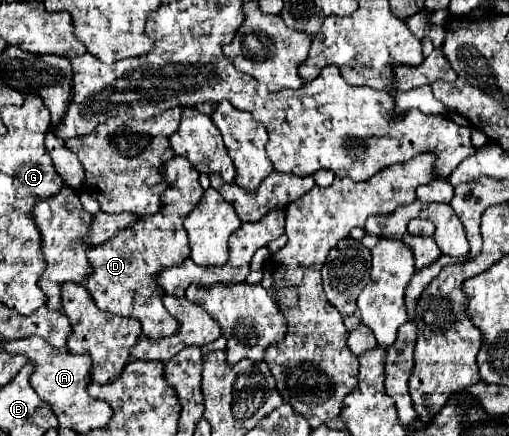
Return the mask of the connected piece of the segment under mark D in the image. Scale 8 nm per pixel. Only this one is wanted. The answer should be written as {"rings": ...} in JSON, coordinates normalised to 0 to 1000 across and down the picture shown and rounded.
{"rings":[[[342,358],[338,367],[330,367],[314,385],[314,404],[330,422],[330,436],[354,440],[358,454],[330,459],[326,450],[318,450],[318,477],[303,495],[283,495],[259,518],[236,528],[212,555],[177,564],[169,573],[169,592],[177,601],[169,661],[177,665],[189,702],[232,725],[267,729],[291,775],[338,771],[350,757],[350,739],[318,702],[322,665],[314,665],[314,656],[303,647],[303,628],[310,628],[326,610],[354,606],[373,587],[358,500],[365,500],[381,482],[401,445],[389,417],[389,390],[361,358]]]}

